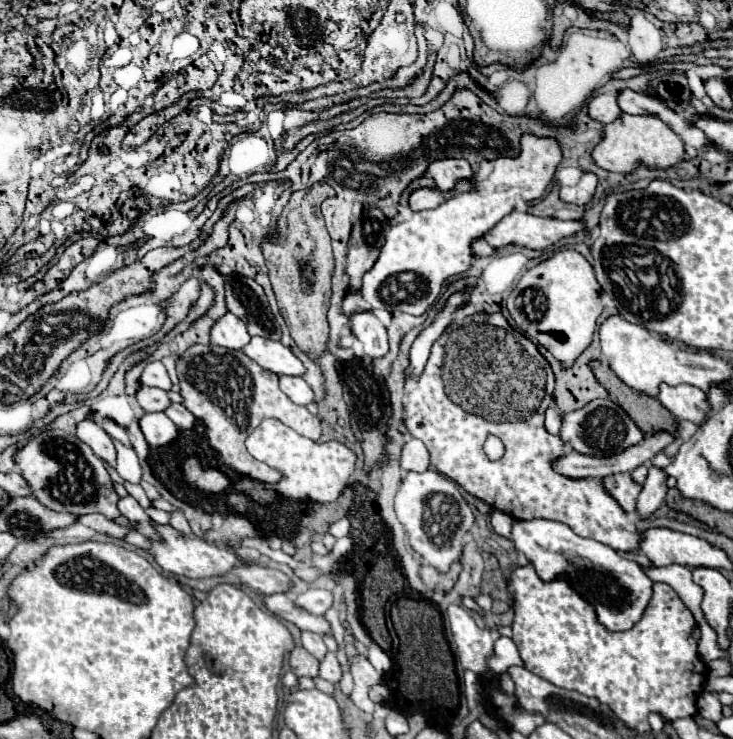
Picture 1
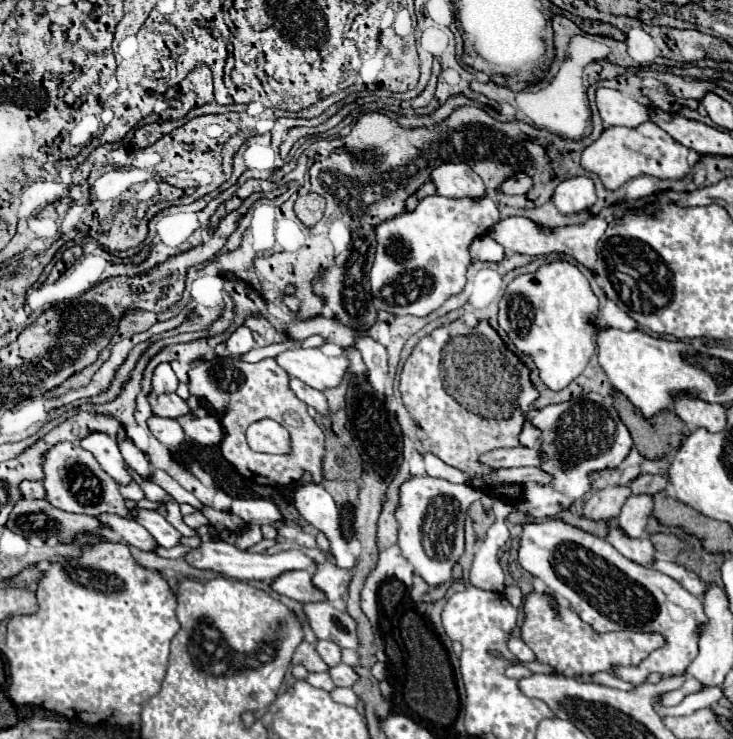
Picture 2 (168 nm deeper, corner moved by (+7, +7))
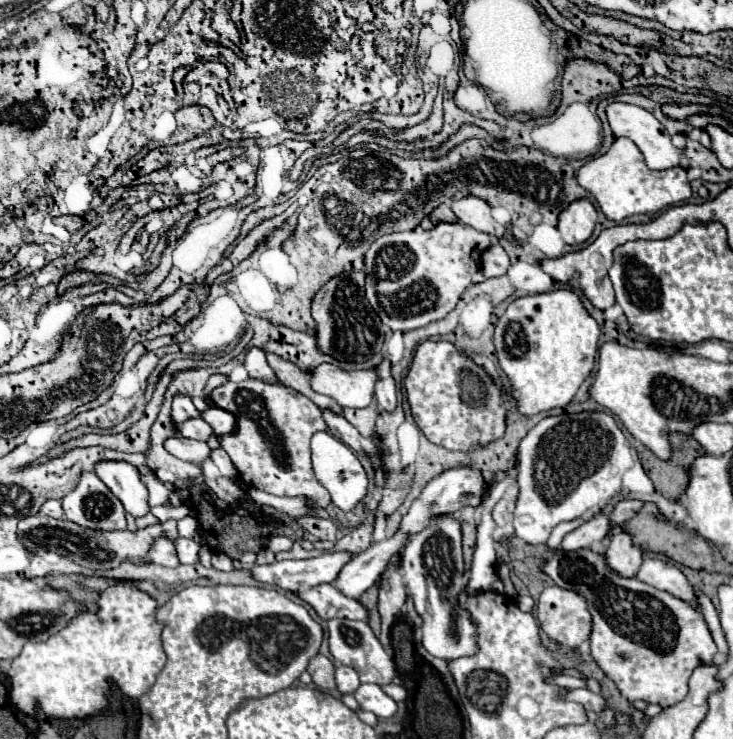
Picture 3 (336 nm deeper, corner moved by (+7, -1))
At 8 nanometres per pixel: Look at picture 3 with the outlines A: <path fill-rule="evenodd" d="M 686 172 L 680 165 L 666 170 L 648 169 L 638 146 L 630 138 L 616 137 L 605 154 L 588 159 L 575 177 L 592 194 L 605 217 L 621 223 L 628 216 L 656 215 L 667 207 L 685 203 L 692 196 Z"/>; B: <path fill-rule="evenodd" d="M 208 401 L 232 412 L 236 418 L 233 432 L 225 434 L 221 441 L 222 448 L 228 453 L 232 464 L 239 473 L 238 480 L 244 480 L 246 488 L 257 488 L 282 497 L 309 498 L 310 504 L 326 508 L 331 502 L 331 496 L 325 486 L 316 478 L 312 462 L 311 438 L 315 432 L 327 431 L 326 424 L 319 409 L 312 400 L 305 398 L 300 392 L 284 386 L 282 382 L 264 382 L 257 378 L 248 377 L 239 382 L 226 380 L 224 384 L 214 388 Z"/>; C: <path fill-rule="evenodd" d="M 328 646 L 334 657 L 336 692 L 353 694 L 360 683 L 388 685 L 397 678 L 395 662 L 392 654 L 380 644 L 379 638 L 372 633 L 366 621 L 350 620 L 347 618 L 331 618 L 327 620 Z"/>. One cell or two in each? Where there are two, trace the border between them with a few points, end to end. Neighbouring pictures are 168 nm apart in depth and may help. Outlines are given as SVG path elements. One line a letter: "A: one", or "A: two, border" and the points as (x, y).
A: one
B: one
C: two, border (334, 660), (339, 660), (345, 665), (349, 665), (357, 673), (361, 682)

